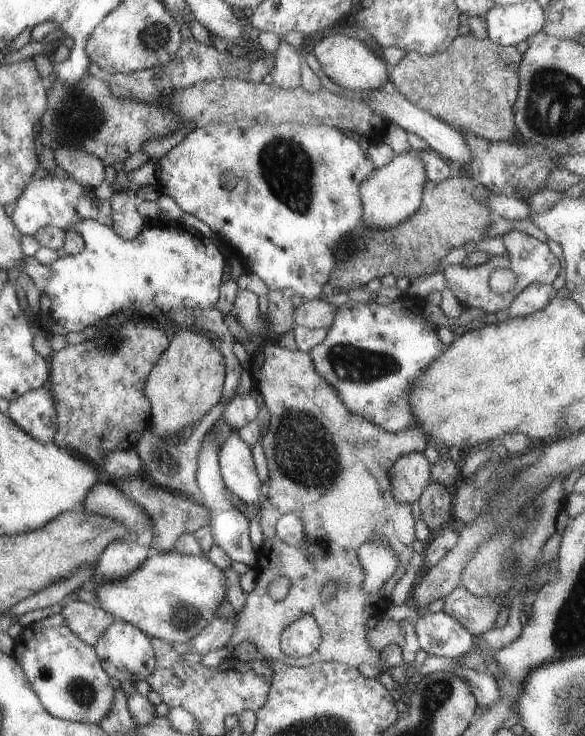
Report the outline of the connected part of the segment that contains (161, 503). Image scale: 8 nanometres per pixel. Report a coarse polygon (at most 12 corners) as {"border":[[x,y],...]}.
{"border":[[139,476],[113,485],[148,514],[152,552],[209,524],[205,506]]}

